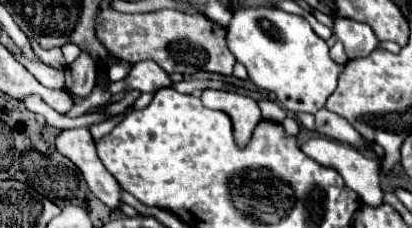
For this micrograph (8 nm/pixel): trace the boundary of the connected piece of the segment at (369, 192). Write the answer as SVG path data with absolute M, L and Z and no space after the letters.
M327 137L309 139L307 143L301 145L301 149L305 155L309 155L319 165L337 169L337 173L343 177L343 181L349 185L349 189L359 193L363 203L367 203L367 205L383 203L383 189L379 185L379 161L377 159L367 159L359 149L345 145L345 143L339 143L339 141L333 141L333 139L327 139Z

